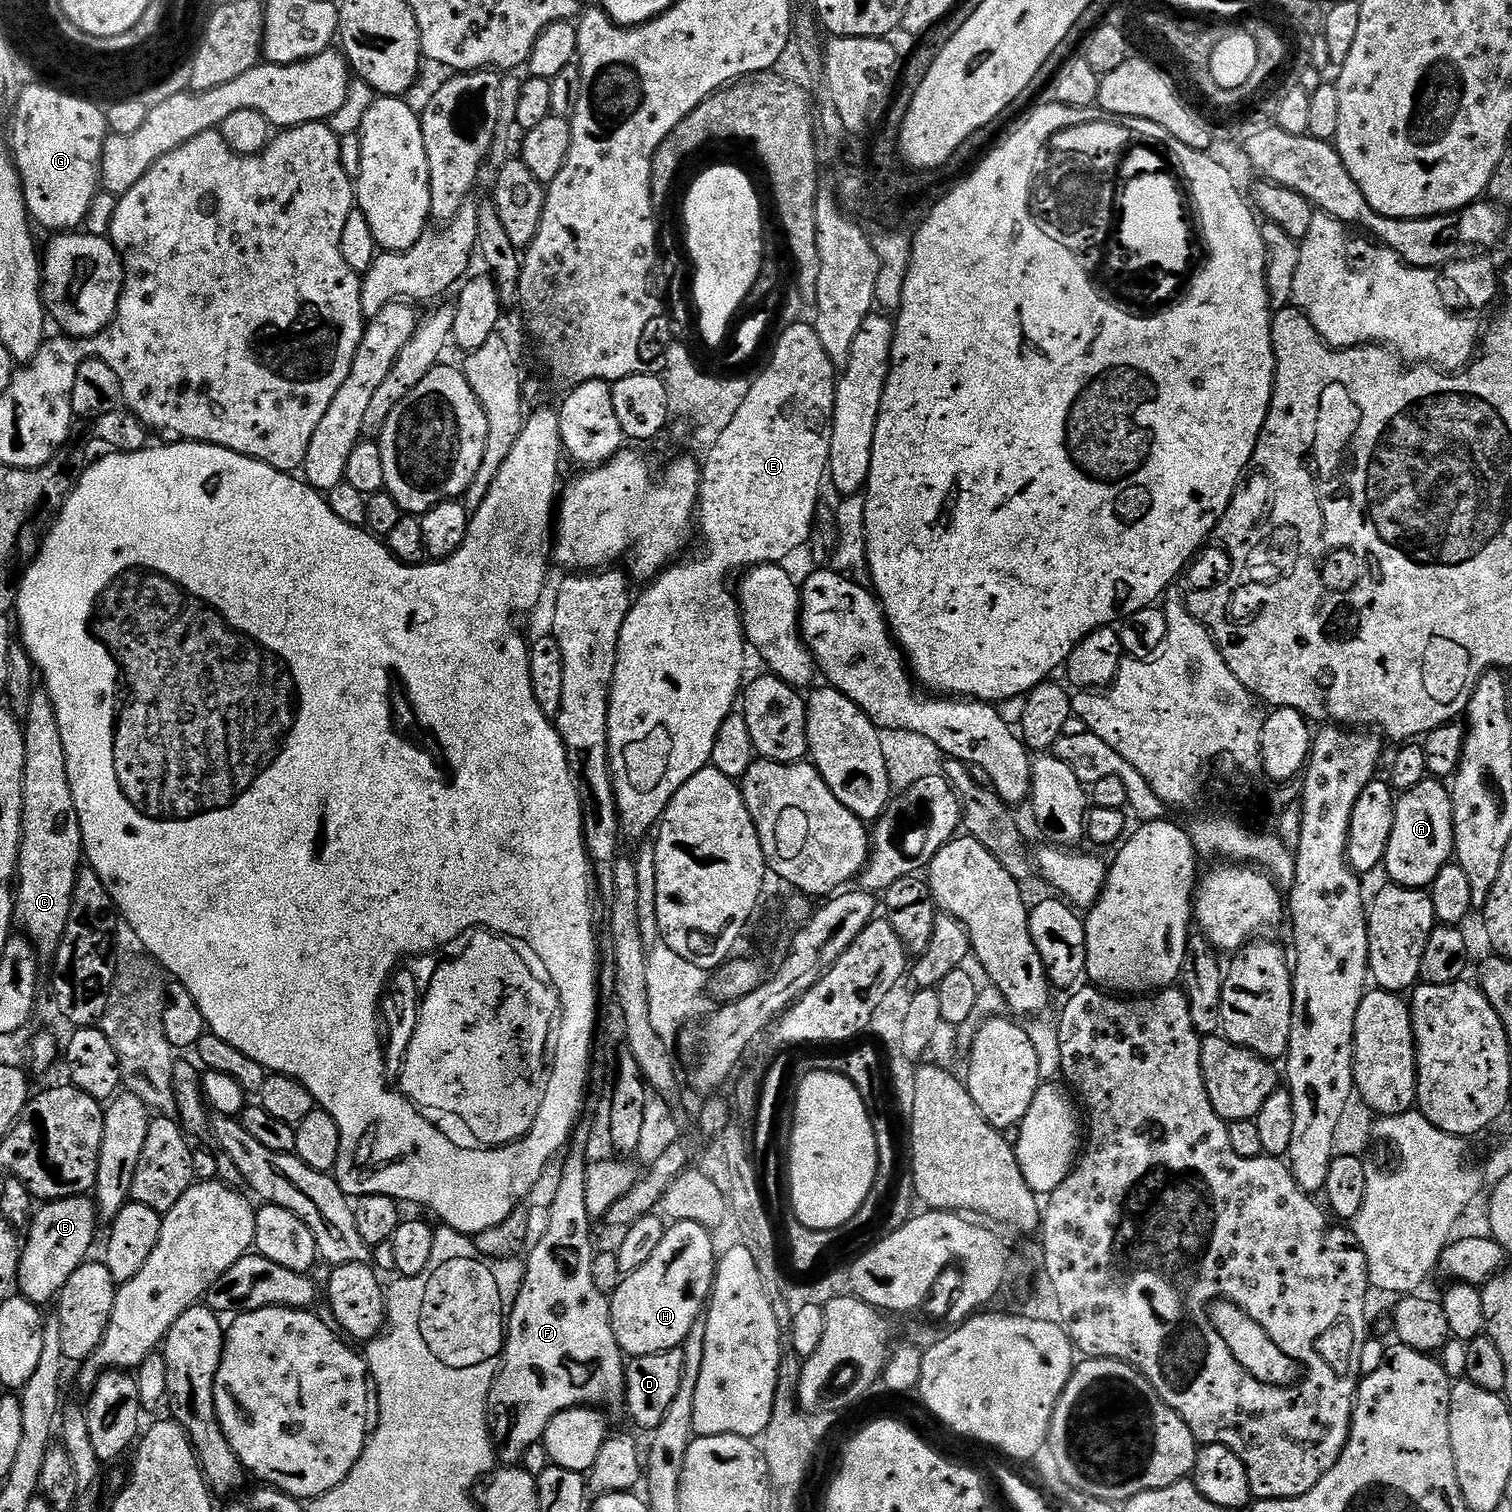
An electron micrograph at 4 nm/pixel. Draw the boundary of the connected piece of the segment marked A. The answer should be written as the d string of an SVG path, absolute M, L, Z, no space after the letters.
M1425 778L1397 799L1394 830L1390 834L1390 842L1384 855L1384 864L1393 884L1400 884L1403 888L1427 889L1434 882L1434 878L1438 878L1440 871L1453 859L1456 839L1452 817L1452 794L1445 785L1443 788L1440 784L1443 783L1439 779Z

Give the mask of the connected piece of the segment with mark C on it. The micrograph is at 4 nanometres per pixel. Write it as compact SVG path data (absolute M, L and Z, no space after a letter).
M37 690L30 702L30 714L22 717L22 724L26 746L24 832L20 836L18 883L14 888L14 920L37 953L47 958L60 947L70 918L74 886L85 859L84 839L68 781L62 730L47 691Z

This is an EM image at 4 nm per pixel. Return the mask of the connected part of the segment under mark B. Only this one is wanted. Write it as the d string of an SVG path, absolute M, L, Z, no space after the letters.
M87 1195L67 1197L64 1200L50 1200L41 1203L26 1228L28 1233L20 1253L19 1295L31 1300L37 1306L55 1301L62 1286L89 1259L88 1251L96 1240L98 1209L95 1199Z

